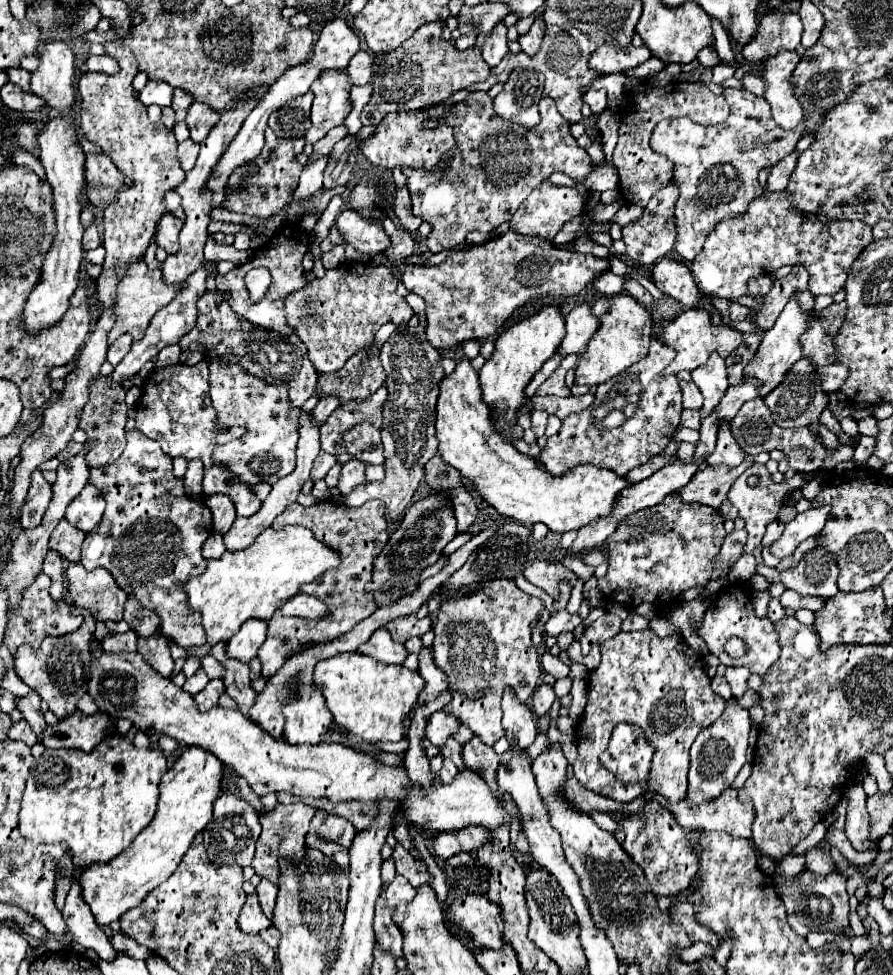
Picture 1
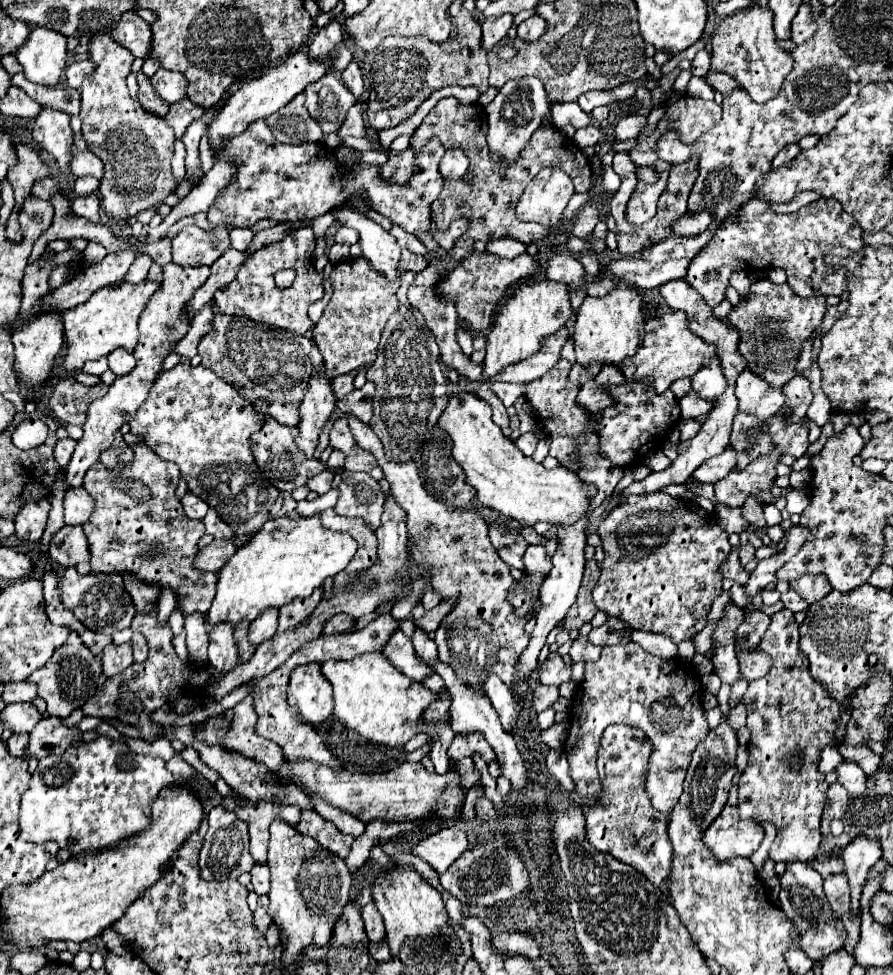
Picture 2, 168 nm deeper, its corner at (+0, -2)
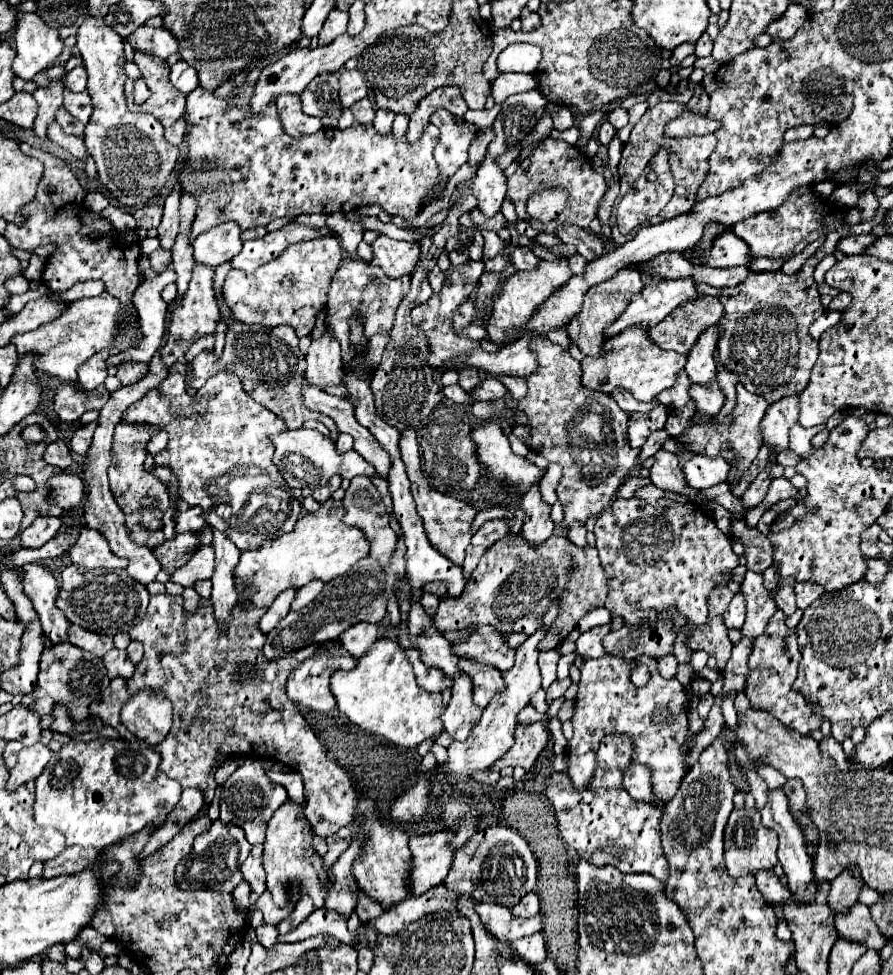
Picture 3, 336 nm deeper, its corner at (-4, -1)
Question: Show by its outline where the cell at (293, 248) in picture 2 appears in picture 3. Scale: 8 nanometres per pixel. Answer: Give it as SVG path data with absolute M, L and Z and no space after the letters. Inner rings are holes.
M322 235L310 241L288 245L282 255L258 267L250 275L242 271L230 271L222 285L224 303L228 305L234 319L238 321L260 323L266 327L290 325L296 329L298 337L310 335L310 331L314 329L316 313L326 305L330 279L336 273L340 259L342 259L342 249L340 249L338 237L334 235ZM282 277L292 279L290 289L284 289L280 285Z

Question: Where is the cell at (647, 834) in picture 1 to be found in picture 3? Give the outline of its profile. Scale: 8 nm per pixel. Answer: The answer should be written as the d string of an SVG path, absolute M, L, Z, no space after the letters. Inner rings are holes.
M606 735L598 749L594 777L584 791L572 789L566 773L552 773L546 793L554 805L562 839L580 857L594 865L614 865L624 873L650 873L664 883L668 879L668 859L664 857L660 835L662 809L654 803L632 799L622 785L622 775L632 763L632 753L634 741L630 735Z

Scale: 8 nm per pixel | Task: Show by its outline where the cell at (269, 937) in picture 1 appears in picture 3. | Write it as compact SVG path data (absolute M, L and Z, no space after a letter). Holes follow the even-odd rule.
M300 899L298 903L296 903L296 907L294 907L294 911L290 913L290 917L286 917L286 919L282 919L276 927L278 927L278 933L280 935L286 935L288 931L292 931L292 929L296 929L310 913L314 911L314 907L312 907L312 901L310 899Z

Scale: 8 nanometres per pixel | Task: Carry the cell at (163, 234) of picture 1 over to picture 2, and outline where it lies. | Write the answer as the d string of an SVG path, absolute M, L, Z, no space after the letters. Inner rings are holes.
M188 226L172 238L172 256L180 266L212 266L228 248L228 228L202 230L198 226Z

